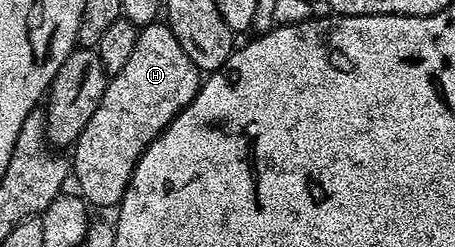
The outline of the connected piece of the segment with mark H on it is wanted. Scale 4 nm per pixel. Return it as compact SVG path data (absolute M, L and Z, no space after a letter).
M168 23L144 25L137 33L131 59L123 70L108 77L95 114L91 114L77 143L72 145L71 172L75 180L77 176L76 191L94 209L120 205L145 147L193 101L202 83L202 73L187 58Z

